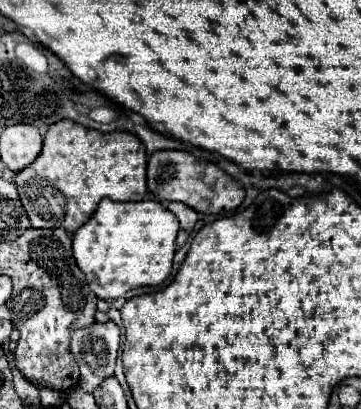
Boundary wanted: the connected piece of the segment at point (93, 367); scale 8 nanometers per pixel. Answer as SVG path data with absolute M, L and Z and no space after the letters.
M114 321L92 323L90 327L72 331L72 337L70 337L70 353L72 353L74 361L80 367L80 387L84 391L92 393L106 377L112 377L114 375L118 347L120 347L120 329L118 329L118 325Z

